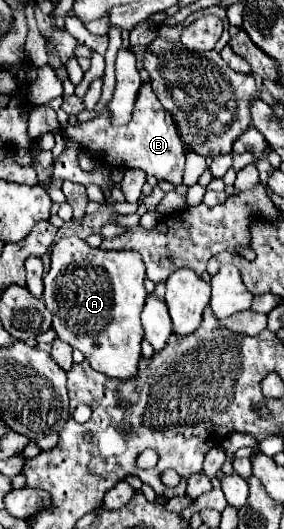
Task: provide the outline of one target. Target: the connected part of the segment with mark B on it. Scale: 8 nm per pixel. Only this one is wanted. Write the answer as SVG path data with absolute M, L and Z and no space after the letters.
M141 86L133 118L123 128L113 128L109 122L109 110L105 108L99 118L81 122L79 126L71 126L63 132L63 138L75 140L81 148L89 150L93 158L107 162L117 168L139 168L149 176L155 176L157 180L167 180L175 186L183 182L183 170L185 170L185 152L183 142L177 134L177 128L173 126L171 114L163 110L157 96L153 94L151 86Z

